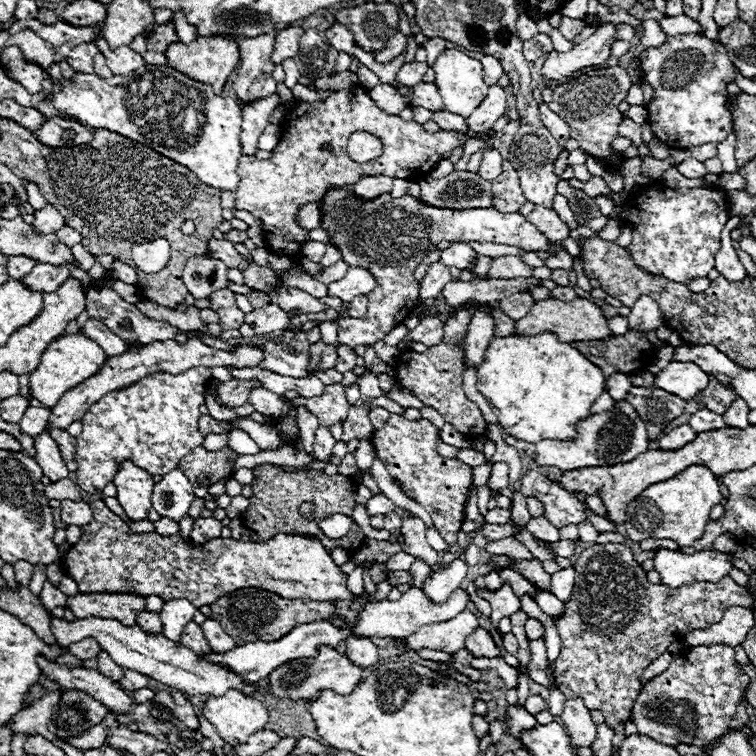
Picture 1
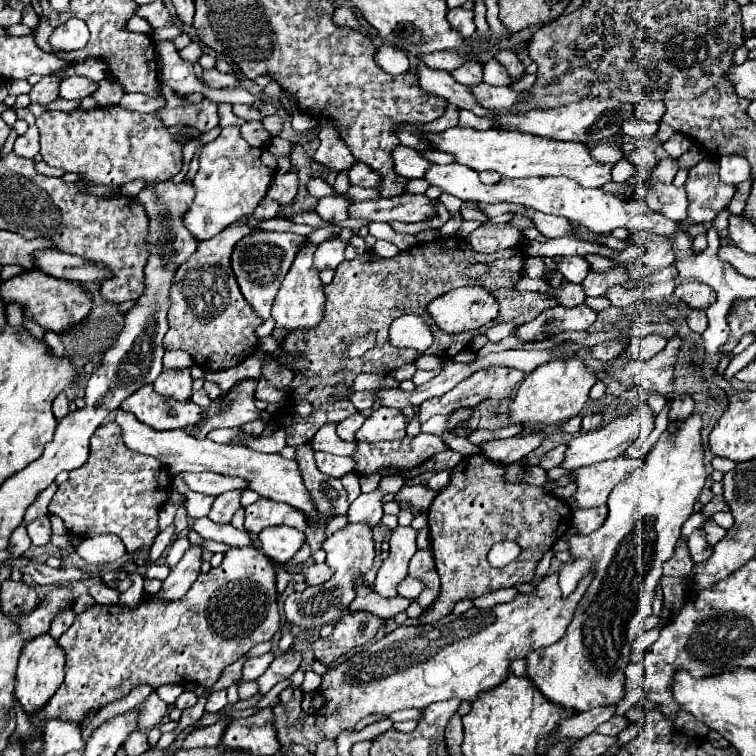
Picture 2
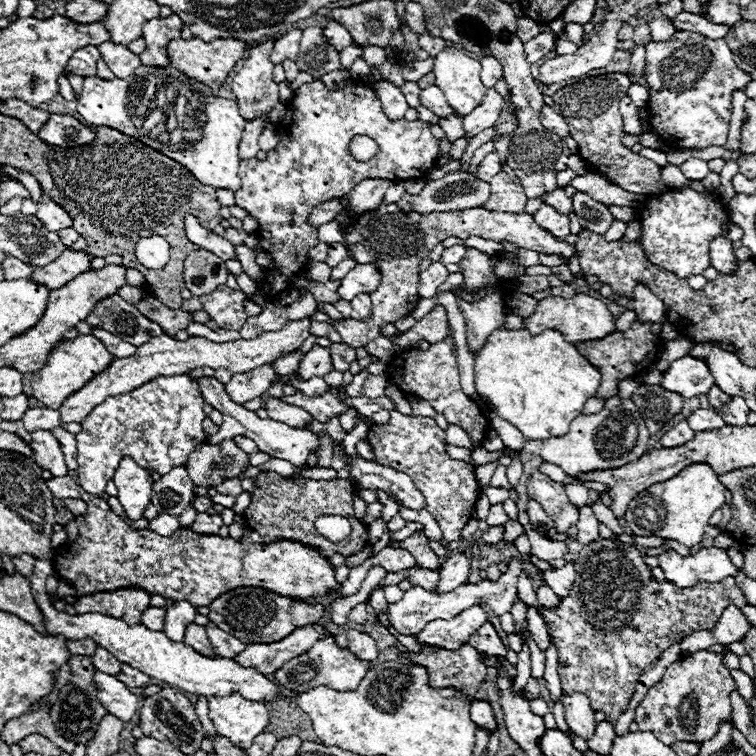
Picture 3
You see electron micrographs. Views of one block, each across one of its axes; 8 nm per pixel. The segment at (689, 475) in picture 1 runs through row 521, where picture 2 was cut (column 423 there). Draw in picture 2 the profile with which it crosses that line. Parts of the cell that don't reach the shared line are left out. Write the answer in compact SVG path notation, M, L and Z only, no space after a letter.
M550 574L550 576L546 576L546 578L542 578L542 580L538 582L534 594L530 594L530 596L522 596L522 594L520 594L516 600L512 600L512 602L508 602L508 604L496 604L496 606L492 606L492 608L470 608L470 610L464 612L464 614L448 614L448 616L444 616L442 620L432 622L432 624L426 624L426 626L422 626L422 624L398 626L394 632L386 634L386 636L380 638L378 642L372 642L366 650L356 652L350 660L346 660L346 662L342 662L342 664L330 666L328 672L322 674L322 684L320 684L318 692L320 692L320 696L324 698L324 704L322 704L322 708L314 714L314 716L316 716L316 728L320 728L328 740L336 740L336 738L338 738L342 732L346 732L346 730L348 730L348 732L354 732L356 724L358 724L362 718L372 716L372 714L374 714L374 716L390 716L390 714L394 714L394 712L398 712L398 710L404 710L404 708L424 710L424 708L428 708L428 706L434 704L434 702L450 700L450 698L458 698L460 702L470 702L470 704L472 704L472 702L478 698L480 692L494 690L498 684L502 684L502 682L506 680L506 676L508 676L508 666L510 666L512 660L516 660L516 658L526 658L530 650L536 650L536 648L542 648L542 646L550 646L550 644L554 644L556 640L560 640L560 638L564 636L566 628L568 628L568 624L570 624L570 620L572 620L572 614L574 614L574 610L576 610L576 604L580 602L580 598L582 598L582 594L586 592L588 584L590 584L590 576L584 578L584 580L580 580L578 588L576 588L568 598L562 598L560 588L558 588L556 574Z

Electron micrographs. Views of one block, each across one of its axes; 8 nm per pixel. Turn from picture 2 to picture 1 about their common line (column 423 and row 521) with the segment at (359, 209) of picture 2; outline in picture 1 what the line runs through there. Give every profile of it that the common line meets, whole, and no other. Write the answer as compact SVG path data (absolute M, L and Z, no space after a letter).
M196 518L194 520L194 528L192 528L192 542L194 544L202 544L210 538L220 538L220 530L222 530L222 522L216 518Z

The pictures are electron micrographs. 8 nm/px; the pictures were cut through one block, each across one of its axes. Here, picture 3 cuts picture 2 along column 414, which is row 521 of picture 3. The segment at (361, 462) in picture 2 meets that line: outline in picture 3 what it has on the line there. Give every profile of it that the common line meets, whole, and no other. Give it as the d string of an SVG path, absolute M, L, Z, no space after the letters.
M392 410L388 424L372 426L366 440L374 450L376 462L392 466L394 470L400 470L412 478L414 486L424 494L426 510L438 522L444 540L446 542L458 540L462 528L472 518L472 508L480 494L480 486L476 482L474 466L462 460L452 460L446 454L444 430L438 428L432 418L422 418L422 416L408 418Z

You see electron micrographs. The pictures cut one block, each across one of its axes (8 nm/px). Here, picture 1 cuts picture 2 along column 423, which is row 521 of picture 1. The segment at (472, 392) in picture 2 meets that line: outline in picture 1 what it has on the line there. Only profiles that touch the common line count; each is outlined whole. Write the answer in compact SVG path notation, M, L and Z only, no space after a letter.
M402 518L402 550L412 554L418 560L424 560L428 566L434 566L438 562L438 552L430 548L426 542L426 526L420 518Z

